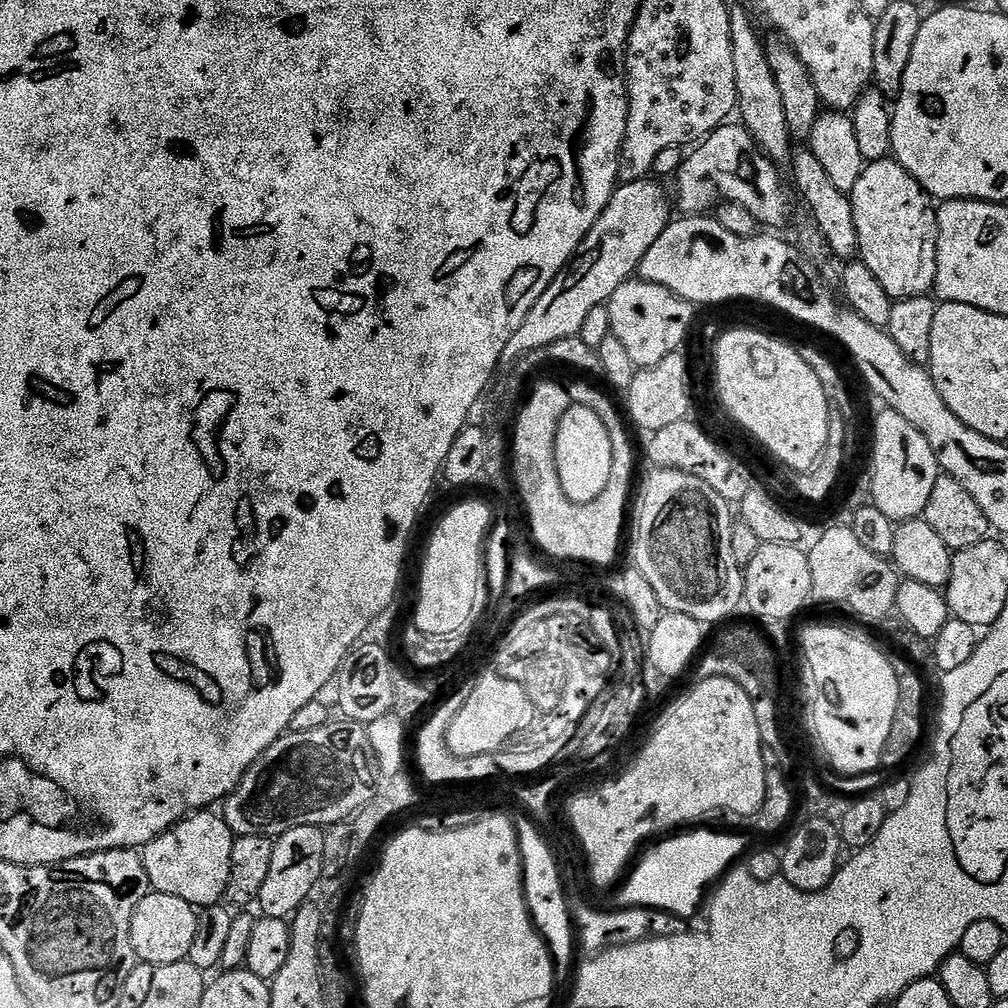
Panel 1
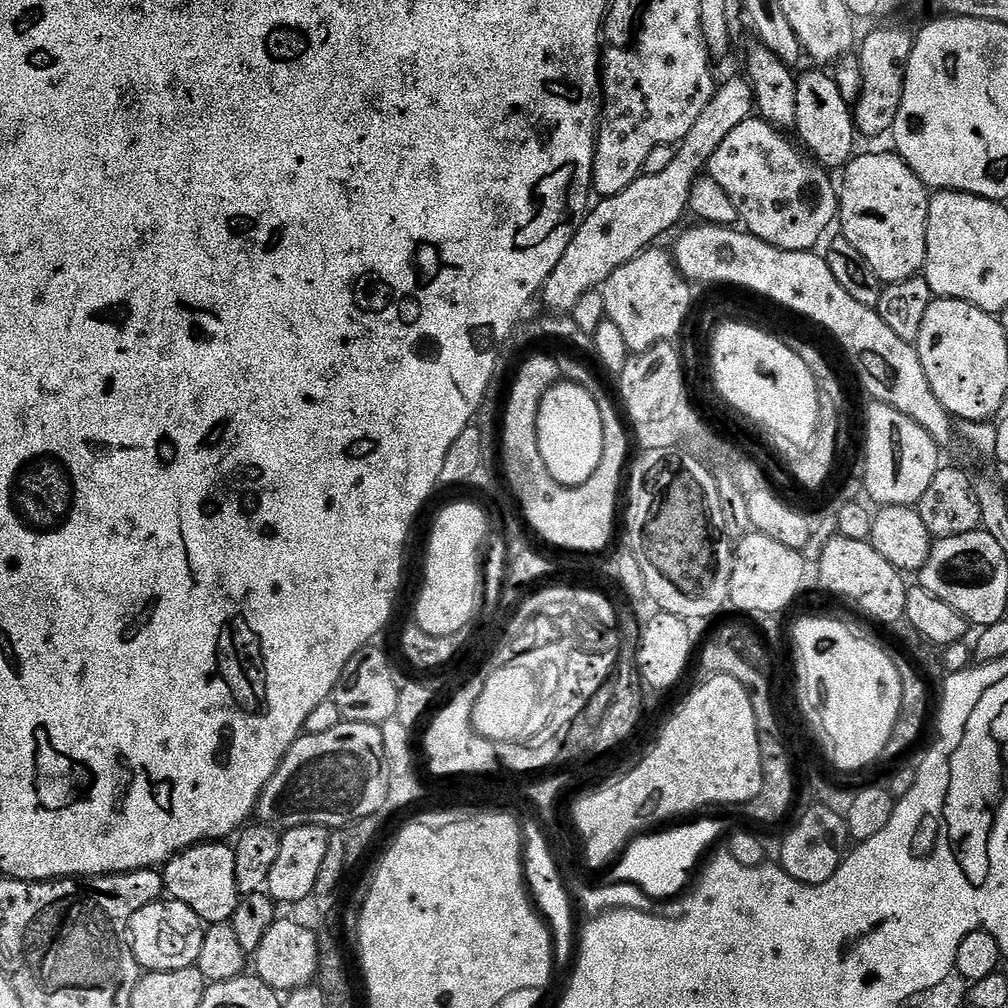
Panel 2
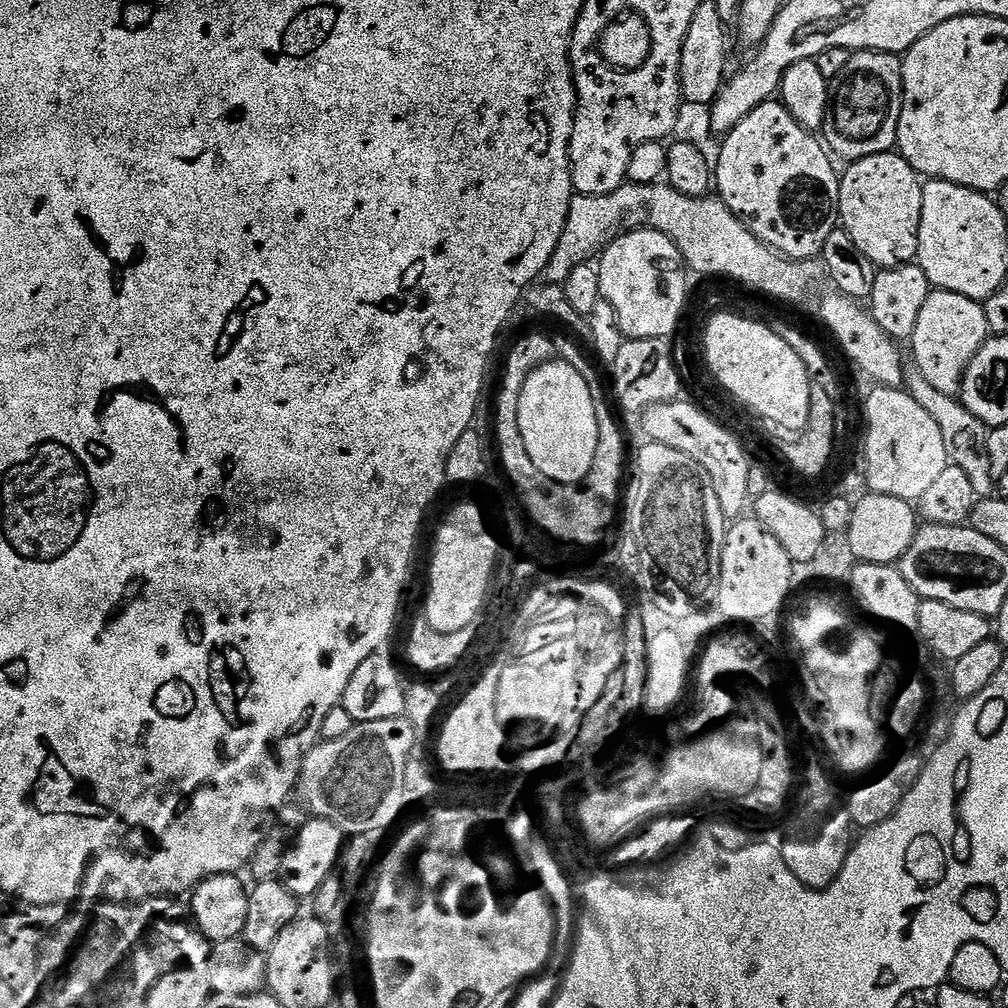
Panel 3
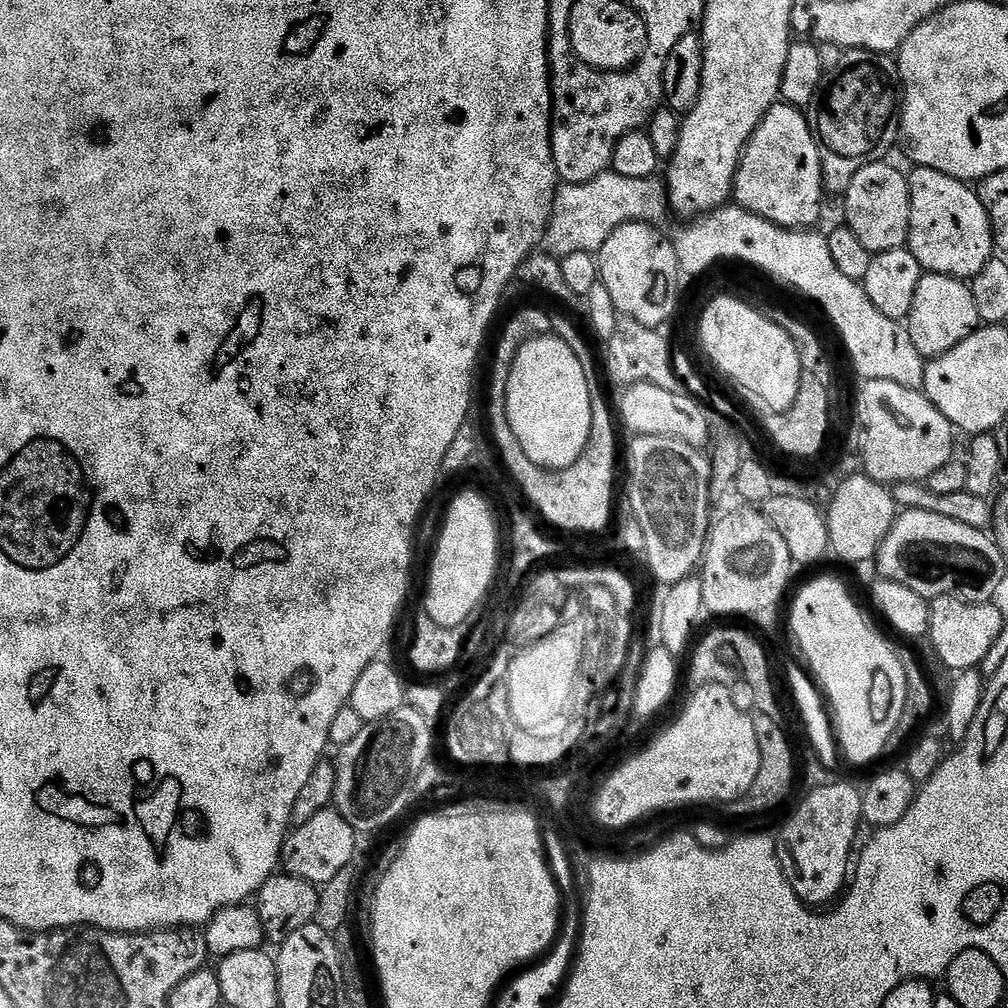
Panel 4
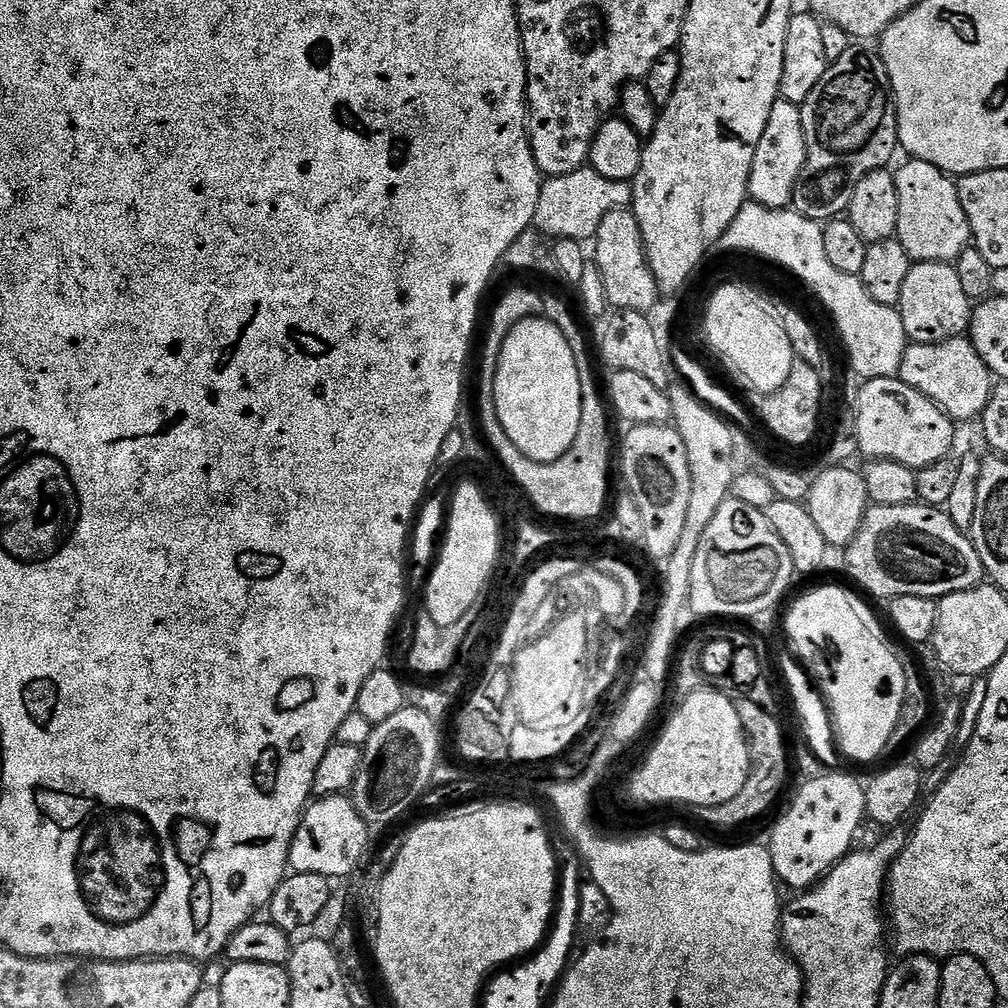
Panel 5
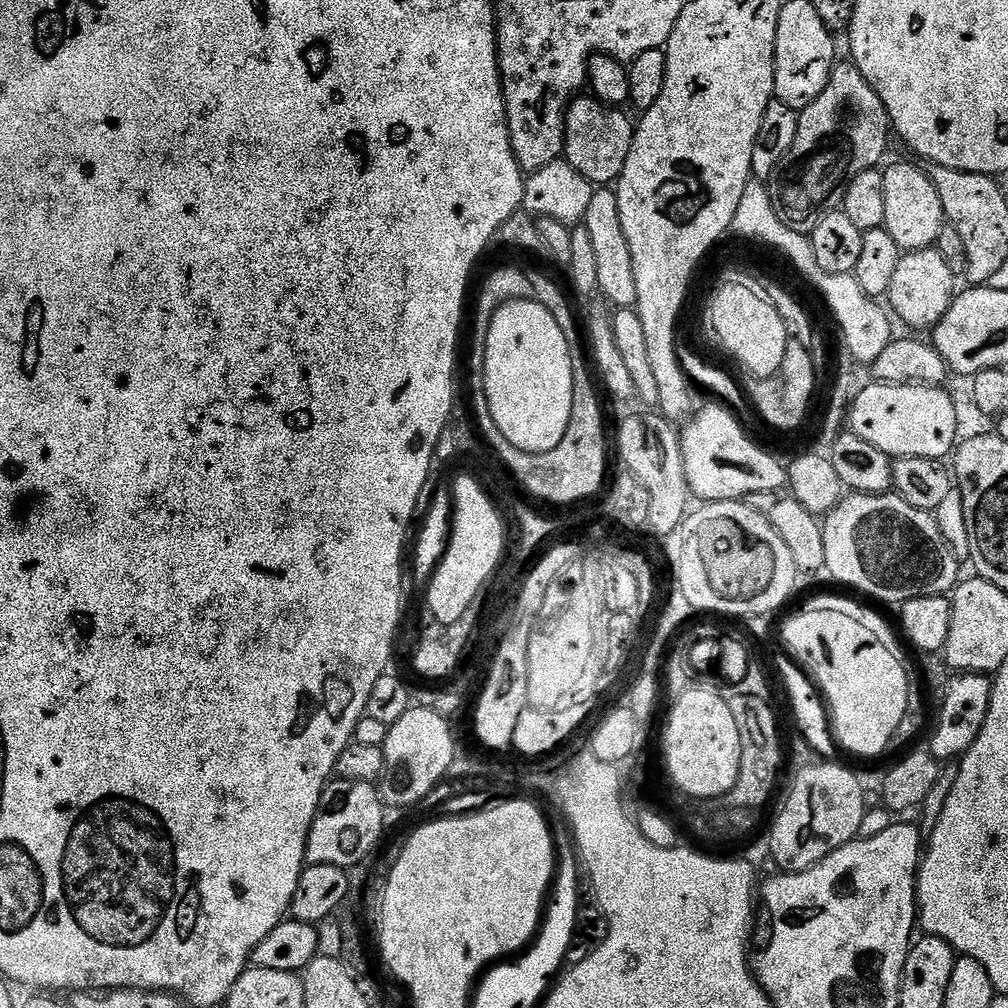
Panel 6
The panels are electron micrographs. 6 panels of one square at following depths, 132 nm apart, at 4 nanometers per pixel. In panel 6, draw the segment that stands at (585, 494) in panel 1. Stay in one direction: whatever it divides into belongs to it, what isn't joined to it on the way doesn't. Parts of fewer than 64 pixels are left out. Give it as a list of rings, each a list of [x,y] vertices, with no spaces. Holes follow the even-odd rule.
[[[534,298],[531,300],[512,300],[510,303],[504,304],[496,311],[490,322],[490,334],[486,338],[486,374],[484,375],[484,399],[488,402],[488,409],[498,426],[498,430],[502,430],[504,437],[523,452],[542,454],[554,450],[558,446],[558,442],[562,442],[562,438],[572,421],[572,407],[574,406],[575,397],[574,370],[570,362],[570,346],[566,346],[566,334],[562,334],[562,326],[558,326],[558,322],[554,322],[554,314],[550,314],[550,310],[546,310],[546,306],[542,306]]]

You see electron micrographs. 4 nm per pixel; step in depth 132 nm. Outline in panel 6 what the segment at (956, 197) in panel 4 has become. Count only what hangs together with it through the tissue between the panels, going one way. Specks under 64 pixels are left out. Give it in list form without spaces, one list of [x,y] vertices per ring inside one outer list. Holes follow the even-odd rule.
[[[892,164],[889,168],[885,167],[883,173],[886,182],[886,218],[883,228],[905,253],[933,247],[946,227],[946,221],[942,198],[934,182],[930,182],[927,171],[923,167],[915,168],[912,164]]]

